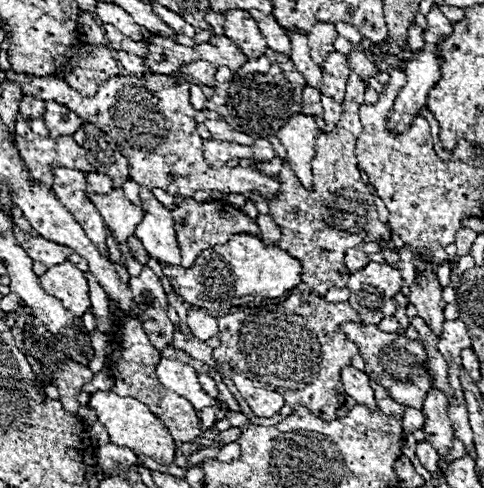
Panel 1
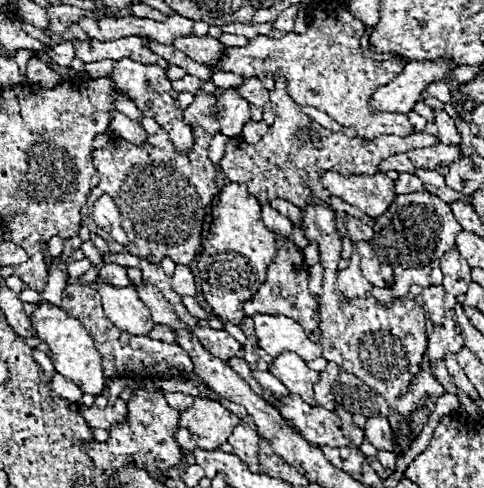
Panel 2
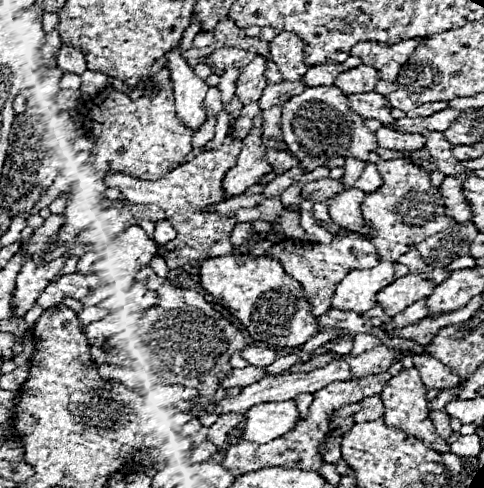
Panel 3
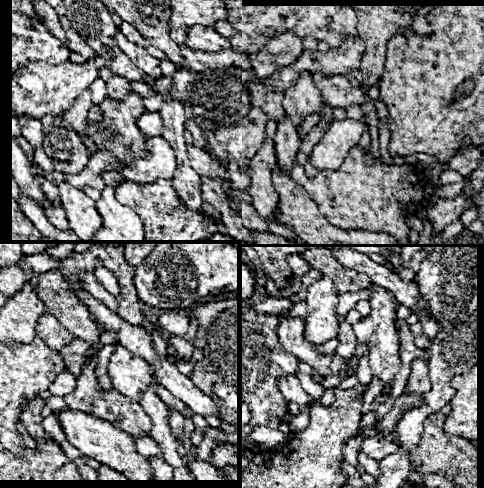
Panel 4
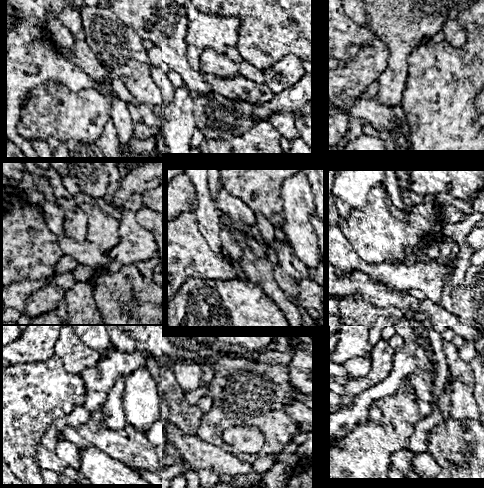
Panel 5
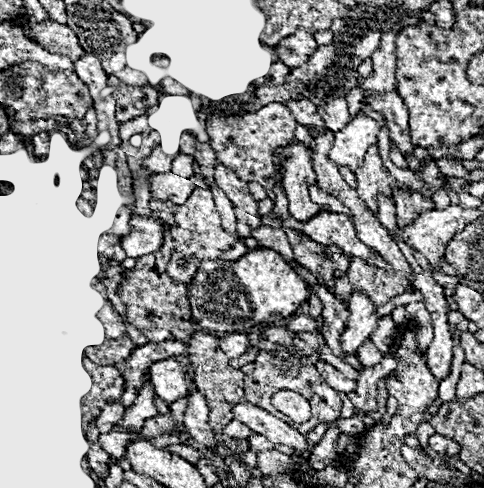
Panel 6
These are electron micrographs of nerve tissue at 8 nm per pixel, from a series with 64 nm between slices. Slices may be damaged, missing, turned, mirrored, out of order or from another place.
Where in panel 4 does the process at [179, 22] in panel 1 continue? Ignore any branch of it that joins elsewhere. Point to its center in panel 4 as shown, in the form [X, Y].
[133, 35]

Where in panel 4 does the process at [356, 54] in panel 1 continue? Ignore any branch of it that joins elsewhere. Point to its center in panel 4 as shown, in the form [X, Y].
[338, 91]

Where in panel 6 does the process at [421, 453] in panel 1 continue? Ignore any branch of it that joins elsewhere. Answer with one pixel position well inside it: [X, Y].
[440, 443]

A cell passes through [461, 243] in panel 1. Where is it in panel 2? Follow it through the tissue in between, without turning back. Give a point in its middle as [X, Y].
[285, 21]

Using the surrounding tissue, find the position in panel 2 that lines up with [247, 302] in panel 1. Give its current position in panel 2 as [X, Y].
[207, 237]

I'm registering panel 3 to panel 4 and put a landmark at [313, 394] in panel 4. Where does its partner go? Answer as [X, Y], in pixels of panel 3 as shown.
[92, 320]

